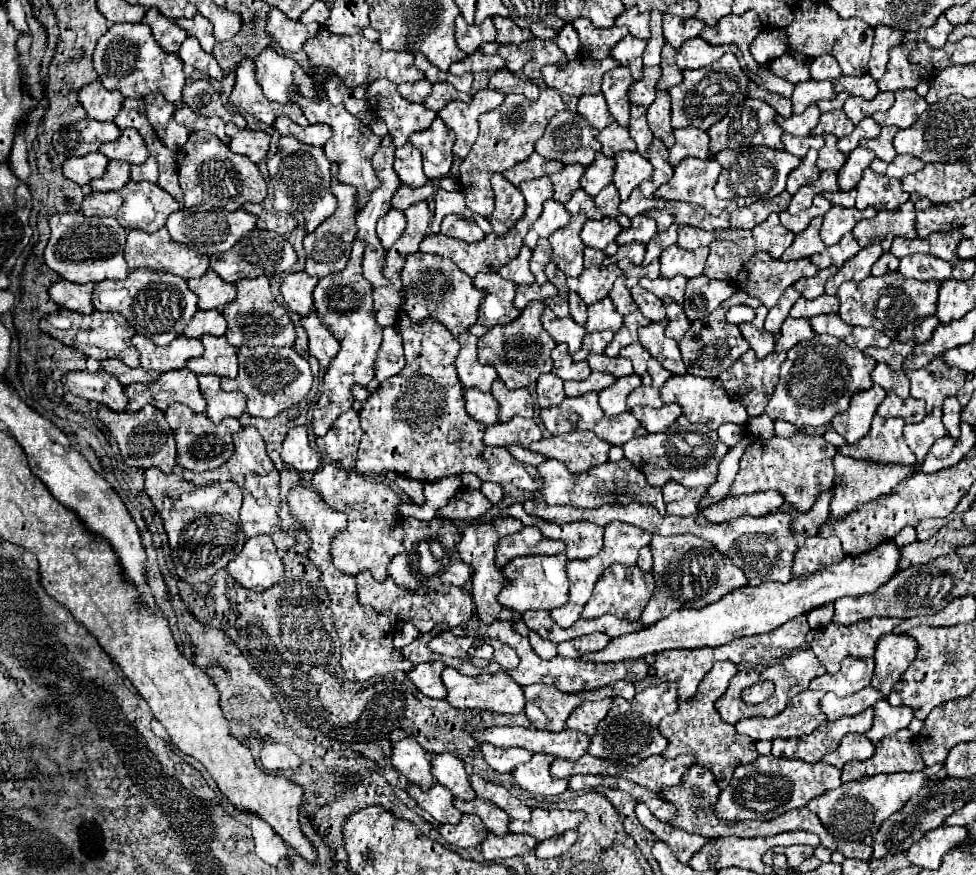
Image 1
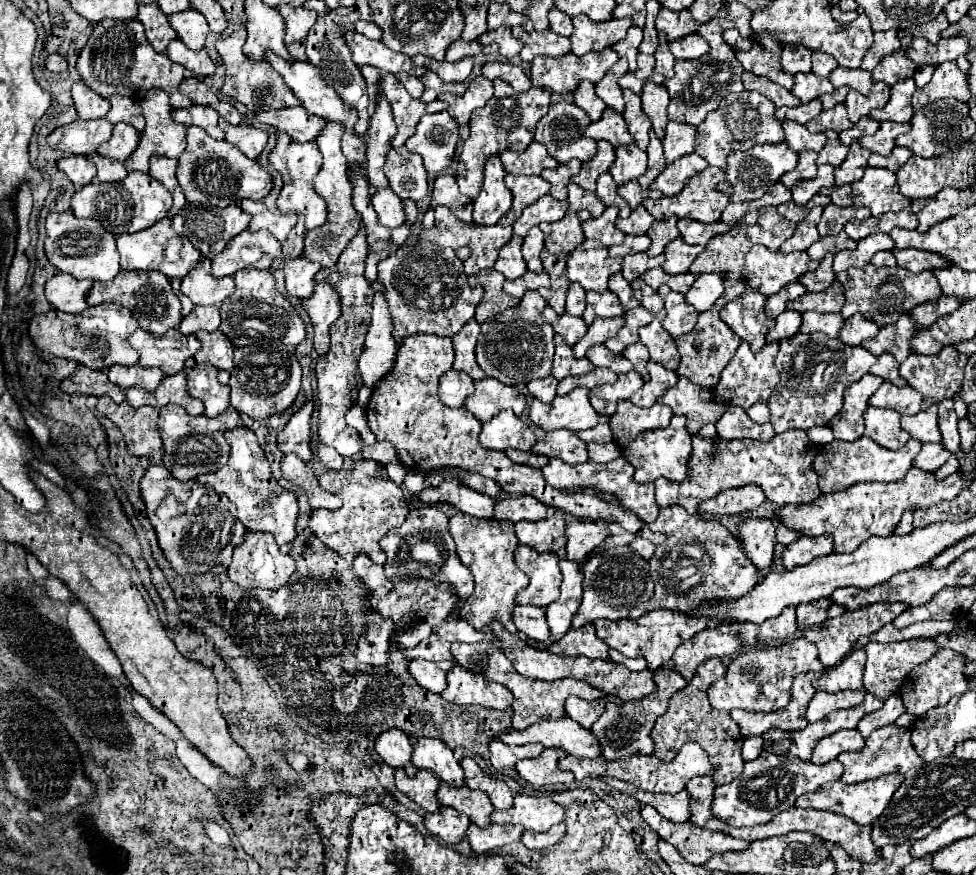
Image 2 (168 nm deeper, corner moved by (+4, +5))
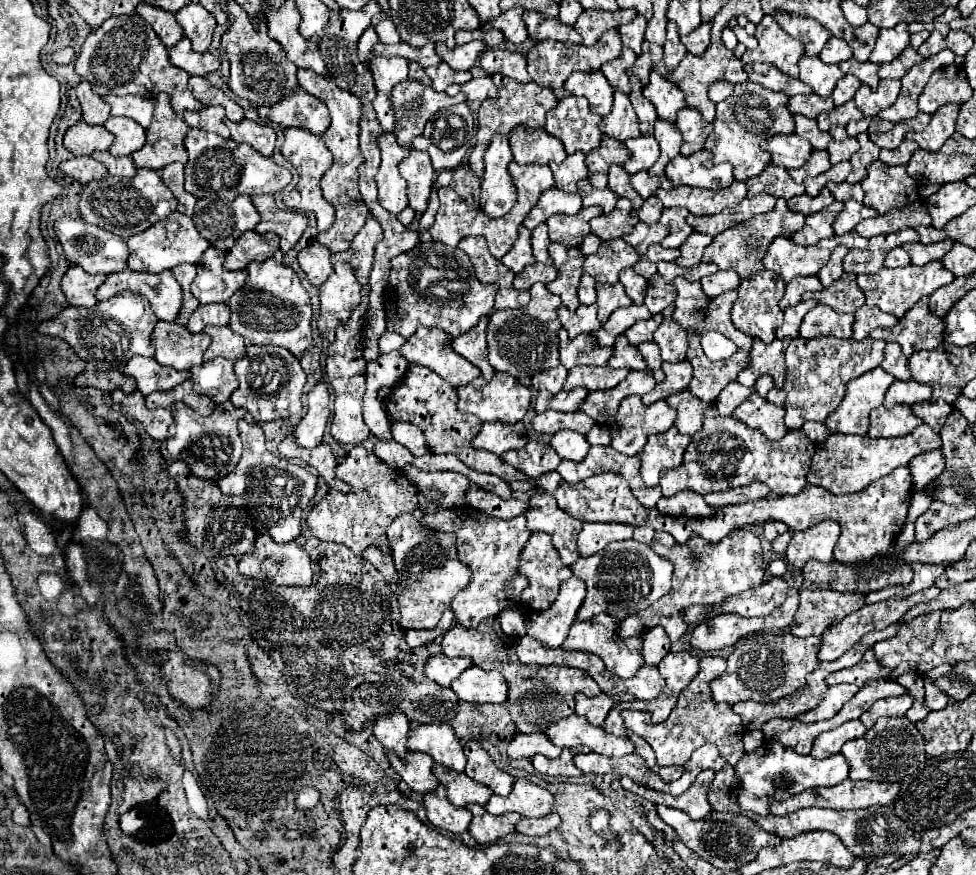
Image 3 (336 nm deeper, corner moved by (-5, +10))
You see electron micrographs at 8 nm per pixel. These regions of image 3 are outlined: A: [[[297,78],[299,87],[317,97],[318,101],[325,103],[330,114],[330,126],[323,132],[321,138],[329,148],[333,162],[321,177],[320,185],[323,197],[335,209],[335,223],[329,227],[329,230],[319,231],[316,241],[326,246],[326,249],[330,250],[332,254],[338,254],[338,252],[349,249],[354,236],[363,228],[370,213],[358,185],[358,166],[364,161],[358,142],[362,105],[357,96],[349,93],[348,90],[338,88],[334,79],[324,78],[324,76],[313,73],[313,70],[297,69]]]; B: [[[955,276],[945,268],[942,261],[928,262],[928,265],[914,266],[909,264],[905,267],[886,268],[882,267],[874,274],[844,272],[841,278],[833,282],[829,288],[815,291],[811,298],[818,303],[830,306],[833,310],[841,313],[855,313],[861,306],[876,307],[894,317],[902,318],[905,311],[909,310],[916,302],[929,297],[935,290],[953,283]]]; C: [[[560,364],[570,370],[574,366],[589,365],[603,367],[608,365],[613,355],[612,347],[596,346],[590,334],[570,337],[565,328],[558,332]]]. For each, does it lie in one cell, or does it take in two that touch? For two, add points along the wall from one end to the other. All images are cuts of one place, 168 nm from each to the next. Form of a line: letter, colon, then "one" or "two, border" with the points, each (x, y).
A: one
B: two, border (856, 275), (855, 281), (861, 290), (865, 304)
C: one

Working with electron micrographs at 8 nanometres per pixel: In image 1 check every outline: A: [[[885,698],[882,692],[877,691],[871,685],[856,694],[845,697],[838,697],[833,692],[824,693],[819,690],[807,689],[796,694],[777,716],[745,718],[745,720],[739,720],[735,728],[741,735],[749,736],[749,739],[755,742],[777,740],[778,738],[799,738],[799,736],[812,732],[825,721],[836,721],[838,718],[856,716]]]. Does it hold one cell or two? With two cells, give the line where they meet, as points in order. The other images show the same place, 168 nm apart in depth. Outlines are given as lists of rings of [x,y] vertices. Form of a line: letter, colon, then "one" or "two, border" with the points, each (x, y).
A: two, border (825, 693), (819, 701), (819, 709), (827, 720)

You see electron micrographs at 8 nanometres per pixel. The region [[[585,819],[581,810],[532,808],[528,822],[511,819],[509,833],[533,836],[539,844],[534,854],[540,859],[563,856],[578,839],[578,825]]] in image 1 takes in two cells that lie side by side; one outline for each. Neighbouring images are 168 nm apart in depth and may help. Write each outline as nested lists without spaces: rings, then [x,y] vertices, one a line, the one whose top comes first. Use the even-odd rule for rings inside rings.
[[[532,808],[531,819],[528,822],[511,819],[509,833],[533,836],[536,841],[560,836],[569,830],[577,830],[585,819],[581,810],[570,812],[567,809]]]
[[[569,830],[564,832],[564,834],[560,834],[560,836],[539,841],[533,851],[536,854],[535,856],[540,859],[556,858],[568,852],[577,839],[577,830]]]

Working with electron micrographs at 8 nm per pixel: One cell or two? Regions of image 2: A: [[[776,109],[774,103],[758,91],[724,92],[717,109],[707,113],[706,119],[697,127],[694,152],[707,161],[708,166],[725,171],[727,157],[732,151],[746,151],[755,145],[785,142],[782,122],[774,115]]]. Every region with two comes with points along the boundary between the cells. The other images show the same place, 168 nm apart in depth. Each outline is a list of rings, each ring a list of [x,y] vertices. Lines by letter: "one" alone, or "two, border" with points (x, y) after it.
A: one

